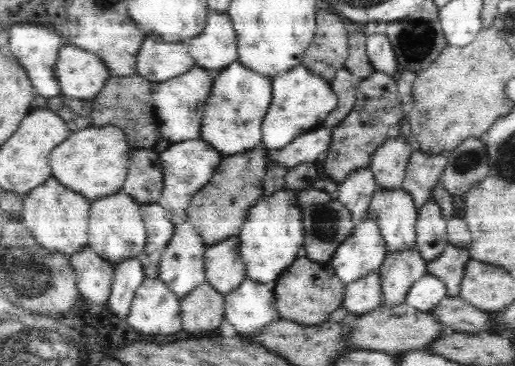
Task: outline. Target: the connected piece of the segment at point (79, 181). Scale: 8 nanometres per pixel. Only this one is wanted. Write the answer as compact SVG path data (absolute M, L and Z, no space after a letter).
M115 125L86 126L84 129L71 132L70 135L60 142L48 156L48 163L51 167L52 176L58 178L68 188L76 190L90 201L96 200L106 194L116 193L122 189L129 166L132 147L127 142L126 133Z

